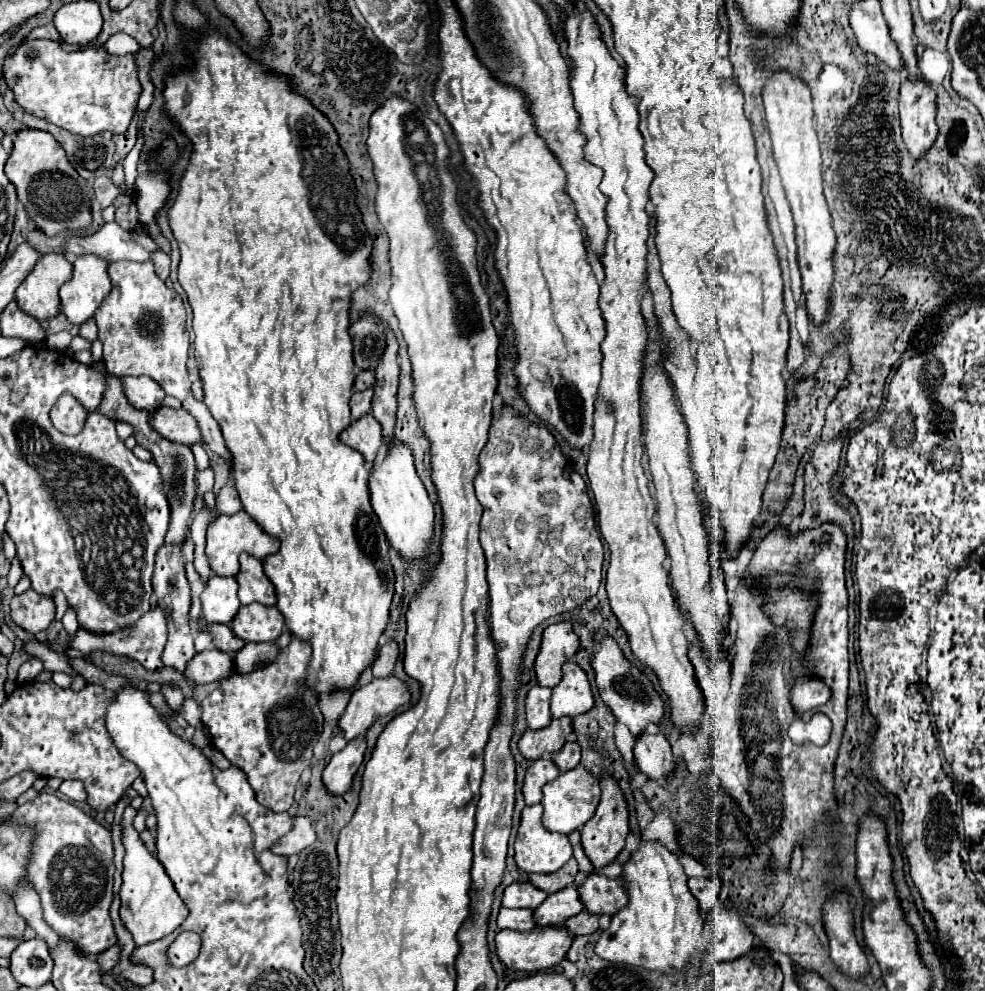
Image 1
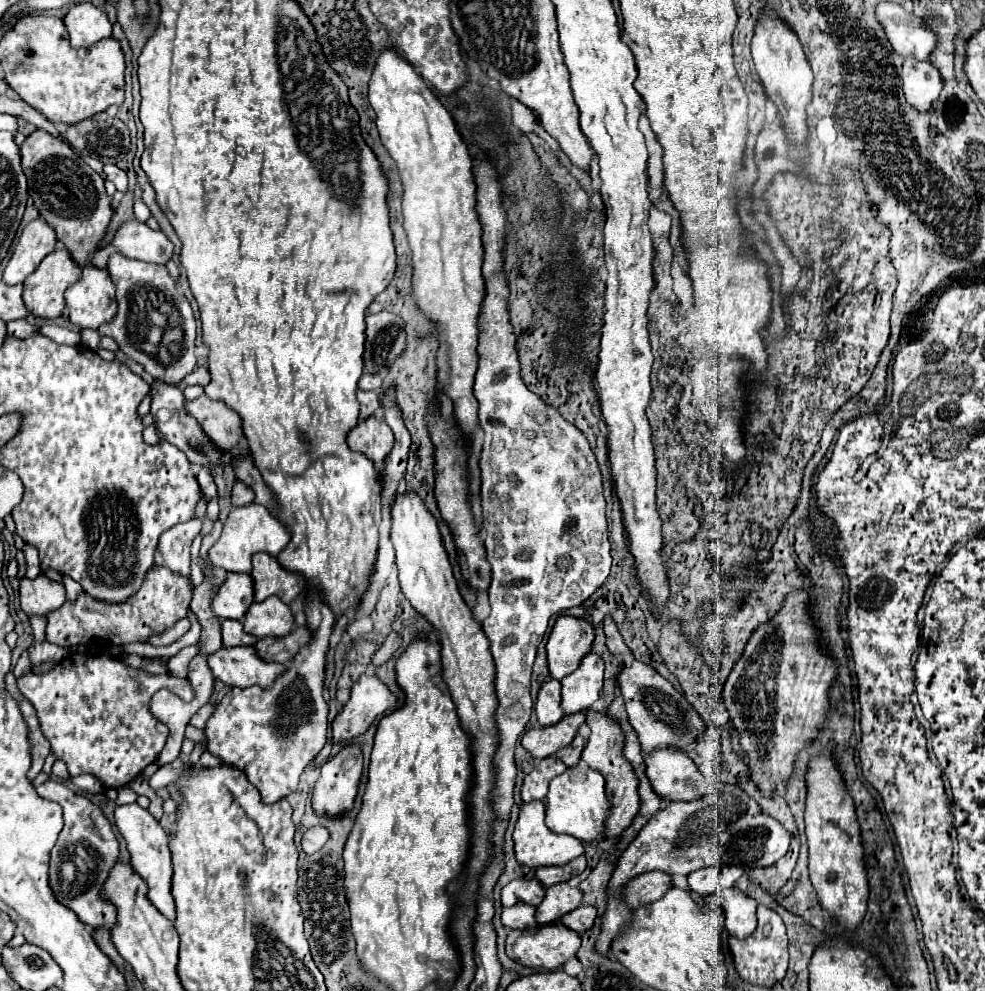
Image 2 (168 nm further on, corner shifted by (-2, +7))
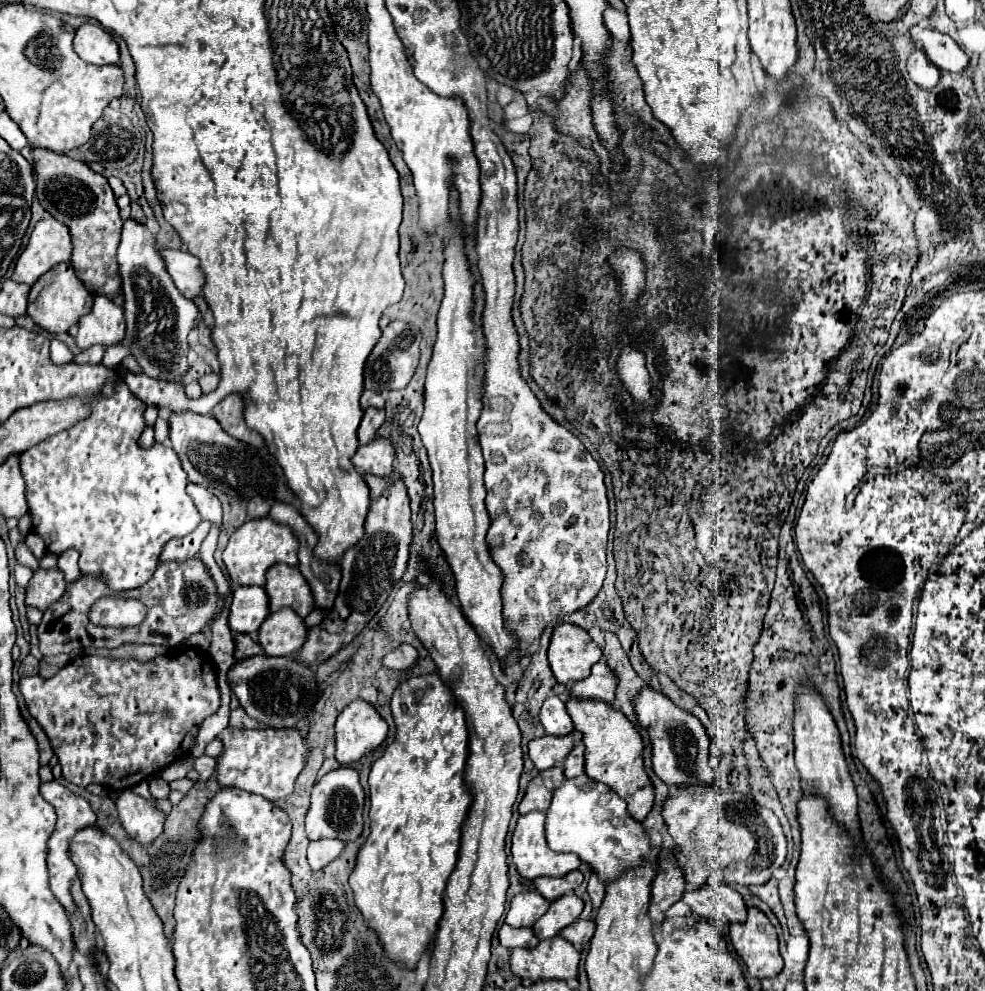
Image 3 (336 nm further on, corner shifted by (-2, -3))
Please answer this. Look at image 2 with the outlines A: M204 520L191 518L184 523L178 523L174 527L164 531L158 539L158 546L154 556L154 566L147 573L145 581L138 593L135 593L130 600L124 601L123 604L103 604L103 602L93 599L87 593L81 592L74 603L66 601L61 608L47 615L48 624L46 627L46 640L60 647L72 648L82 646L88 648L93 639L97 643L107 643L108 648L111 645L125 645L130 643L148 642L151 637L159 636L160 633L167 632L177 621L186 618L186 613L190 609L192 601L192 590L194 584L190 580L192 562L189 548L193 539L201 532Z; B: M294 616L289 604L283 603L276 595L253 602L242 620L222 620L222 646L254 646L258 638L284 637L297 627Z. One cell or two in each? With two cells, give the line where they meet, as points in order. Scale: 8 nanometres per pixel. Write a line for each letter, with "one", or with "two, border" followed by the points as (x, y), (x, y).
A: two, border (154, 566), (165, 567), (175, 575), (189, 578)
B: two, border (242, 620), (242, 628), (257, 638)

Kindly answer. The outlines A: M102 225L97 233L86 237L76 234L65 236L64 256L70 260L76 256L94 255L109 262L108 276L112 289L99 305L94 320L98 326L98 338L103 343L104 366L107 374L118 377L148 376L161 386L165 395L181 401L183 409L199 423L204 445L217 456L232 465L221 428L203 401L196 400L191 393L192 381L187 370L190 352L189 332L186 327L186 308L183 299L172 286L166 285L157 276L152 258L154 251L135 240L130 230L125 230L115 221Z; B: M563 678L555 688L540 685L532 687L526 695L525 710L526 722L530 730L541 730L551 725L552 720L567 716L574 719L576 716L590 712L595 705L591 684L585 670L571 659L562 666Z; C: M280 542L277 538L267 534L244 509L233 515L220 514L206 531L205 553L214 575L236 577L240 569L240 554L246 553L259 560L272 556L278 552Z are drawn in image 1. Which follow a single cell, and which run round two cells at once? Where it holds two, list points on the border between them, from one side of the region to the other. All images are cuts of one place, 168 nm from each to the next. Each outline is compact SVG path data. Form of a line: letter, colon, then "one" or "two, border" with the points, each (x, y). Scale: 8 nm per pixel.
A: two, border (151, 261), (123, 259), (110, 263)
B: two, border (552, 689), (549, 711), (553, 719)
C: one

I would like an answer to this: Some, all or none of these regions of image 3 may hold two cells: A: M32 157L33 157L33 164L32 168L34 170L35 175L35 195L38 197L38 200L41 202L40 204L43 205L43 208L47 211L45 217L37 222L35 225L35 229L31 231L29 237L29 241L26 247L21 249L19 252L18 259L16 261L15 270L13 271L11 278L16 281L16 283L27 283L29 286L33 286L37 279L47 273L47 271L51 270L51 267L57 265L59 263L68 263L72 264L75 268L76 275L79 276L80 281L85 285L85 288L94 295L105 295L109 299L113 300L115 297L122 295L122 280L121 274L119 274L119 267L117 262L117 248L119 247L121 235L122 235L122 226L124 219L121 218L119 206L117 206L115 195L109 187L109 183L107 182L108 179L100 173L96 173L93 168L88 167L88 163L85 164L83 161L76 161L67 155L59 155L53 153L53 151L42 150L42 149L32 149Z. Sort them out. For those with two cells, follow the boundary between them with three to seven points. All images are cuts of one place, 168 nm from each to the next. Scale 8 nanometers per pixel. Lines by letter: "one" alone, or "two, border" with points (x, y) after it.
A: two, border (47, 212), (61, 219), (66, 224), (72, 242), (70, 261)

